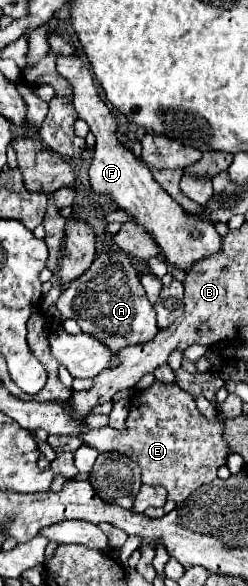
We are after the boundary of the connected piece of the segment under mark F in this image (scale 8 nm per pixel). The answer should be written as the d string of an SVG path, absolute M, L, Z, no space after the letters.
M61 57L61 61L57 61L57 71L73 87L73 105L79 117L87 121L91 133L97 139L95 157L89 169L89 183L93 193L111 195L111 199L117 203L119 209L131 213L135 217L135 223L143 225L149 231L149 235L153 235L153 239L161 245L165 259L171 261L173 267L189 269L191 263L195 263L197 259L215 255L221 249L221 237L215 231L215 227L193 215L187 215L185 209L173 197L169 197L167 191L153 179L145 163L137 159L131 151L127 151L125 145L119 143L117 121L111 115L105 101L99 97L93 75L85 67L85 63L79 57Z

